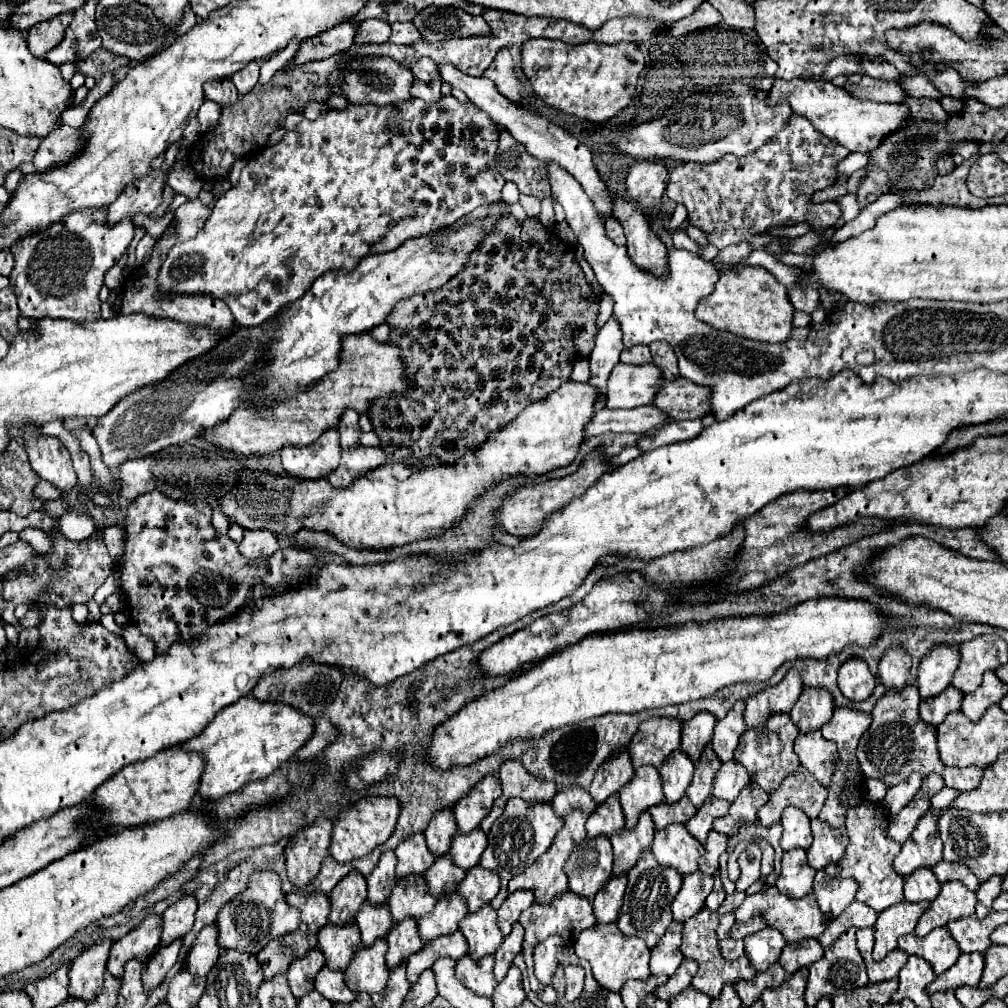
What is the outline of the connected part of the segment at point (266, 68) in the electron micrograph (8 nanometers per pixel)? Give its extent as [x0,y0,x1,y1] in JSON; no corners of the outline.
[258,40,302,83]

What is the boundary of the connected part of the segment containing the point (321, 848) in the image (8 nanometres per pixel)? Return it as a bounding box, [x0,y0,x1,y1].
[284,818,332,886]

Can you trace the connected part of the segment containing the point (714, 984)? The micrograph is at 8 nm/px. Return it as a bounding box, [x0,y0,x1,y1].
[682,892,756,998]

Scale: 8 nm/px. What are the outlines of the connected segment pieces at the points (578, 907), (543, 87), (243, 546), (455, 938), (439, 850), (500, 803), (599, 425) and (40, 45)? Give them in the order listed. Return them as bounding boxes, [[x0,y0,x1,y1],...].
[[518,890,596,996],[522,38,644,124],[238,530,278,559],[408,930,468,982],[424,808,458,856],[480,760,556,834],[586,404,670,438],[28,12,72,56]]

